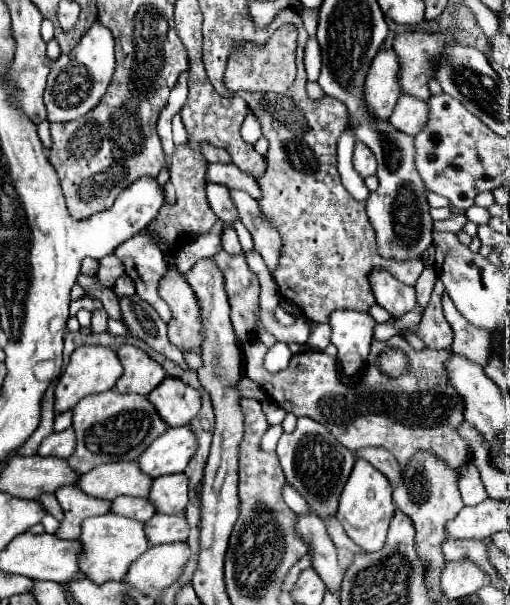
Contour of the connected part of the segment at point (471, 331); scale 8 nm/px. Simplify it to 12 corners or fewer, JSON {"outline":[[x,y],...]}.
{"outline":[[442,297],[444,315],[454,331],[452,351],[488,365],[492,359],[490,335],[470,325]]}

